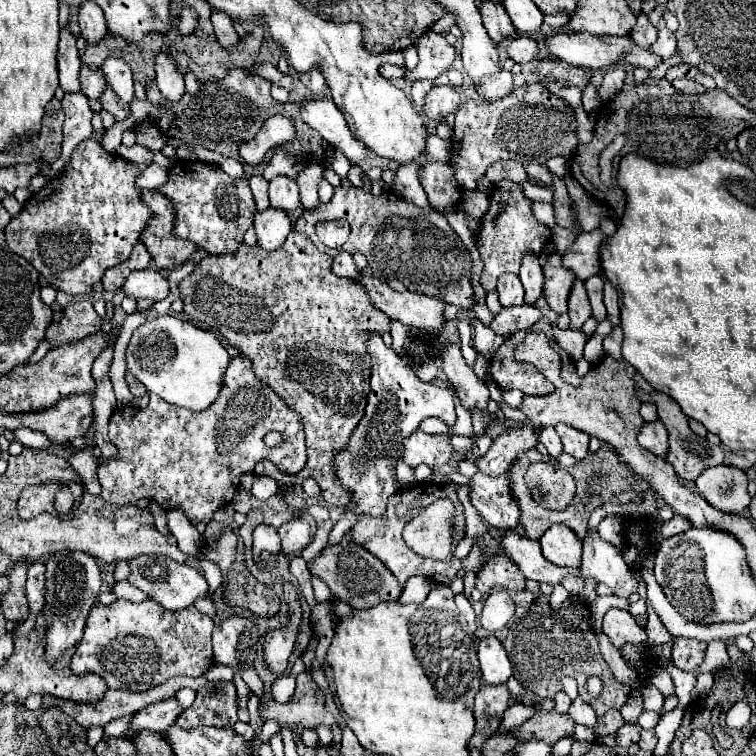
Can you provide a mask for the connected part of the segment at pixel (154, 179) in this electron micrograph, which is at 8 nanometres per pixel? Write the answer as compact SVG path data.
M150 164L146 170L142 170L140 178L138 178L138 186L140 188L148 188L148 190L158 190L160 186L164 186L168 180L168 168L158 166L158 164Z

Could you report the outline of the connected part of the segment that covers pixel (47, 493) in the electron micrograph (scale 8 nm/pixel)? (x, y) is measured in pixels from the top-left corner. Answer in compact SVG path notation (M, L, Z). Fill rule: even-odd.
M44 482L38 486L26 486L18 498L18 514L24 520L30 520L42 512L58 515L54 508L54 496L62 490L60 482Z

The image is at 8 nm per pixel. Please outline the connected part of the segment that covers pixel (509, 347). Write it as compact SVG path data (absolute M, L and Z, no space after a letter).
M516 332L504 340L504 344L496 350L490 362L490 374L492 380L502 388L502 390L512 390L520 388L528 396L544 396L554 390L554 384L546 380L536 366L530 362L520 362L514 358L514 352L518 344L524 340L526 332Z

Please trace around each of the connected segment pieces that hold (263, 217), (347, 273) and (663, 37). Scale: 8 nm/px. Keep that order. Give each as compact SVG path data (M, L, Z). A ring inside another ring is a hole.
M268 208L256 214L254 228L258 236L258 246L266 250L278 250L284 244L286 236L292 232L292 222L288 212L278 208Z
M340 252L340 254L336 254L336 256L334 256L332 272L334 272L336 276L350 278L350 280L358 278L358 274L360 274L360 270L356 268L356 262L354 262L352 254L348 254L348 252Z
M668 28L658 30L658 40L650 46L650 50L656 52L658 56L662 56L664 60L670 58L674 54L674 50L676 50L676 36L674 36L674 32L670 32Z

